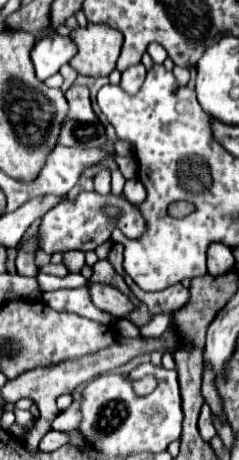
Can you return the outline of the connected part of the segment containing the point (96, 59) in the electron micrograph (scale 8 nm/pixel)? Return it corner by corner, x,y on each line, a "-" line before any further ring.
89,23
85,29
79,27
71,33
79,51
69,65
87,77
109,77
115,69
115,61
121,51
123,35
109,25

